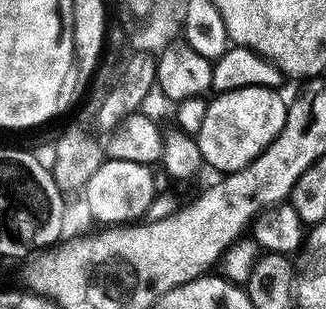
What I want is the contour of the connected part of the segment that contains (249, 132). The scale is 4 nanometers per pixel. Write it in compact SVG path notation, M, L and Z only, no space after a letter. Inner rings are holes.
M253 86L252 88L236 88L235 90L223 90L217 96L211 97L206 104L204 112L204 124L200 124L200 132L196 135L202 160L205 165L216 168L222 175L234 174L240 168L252 164L276 136L280 136L280 128L284 128L286 119L287 99L278 95L277 89L269 86Z

